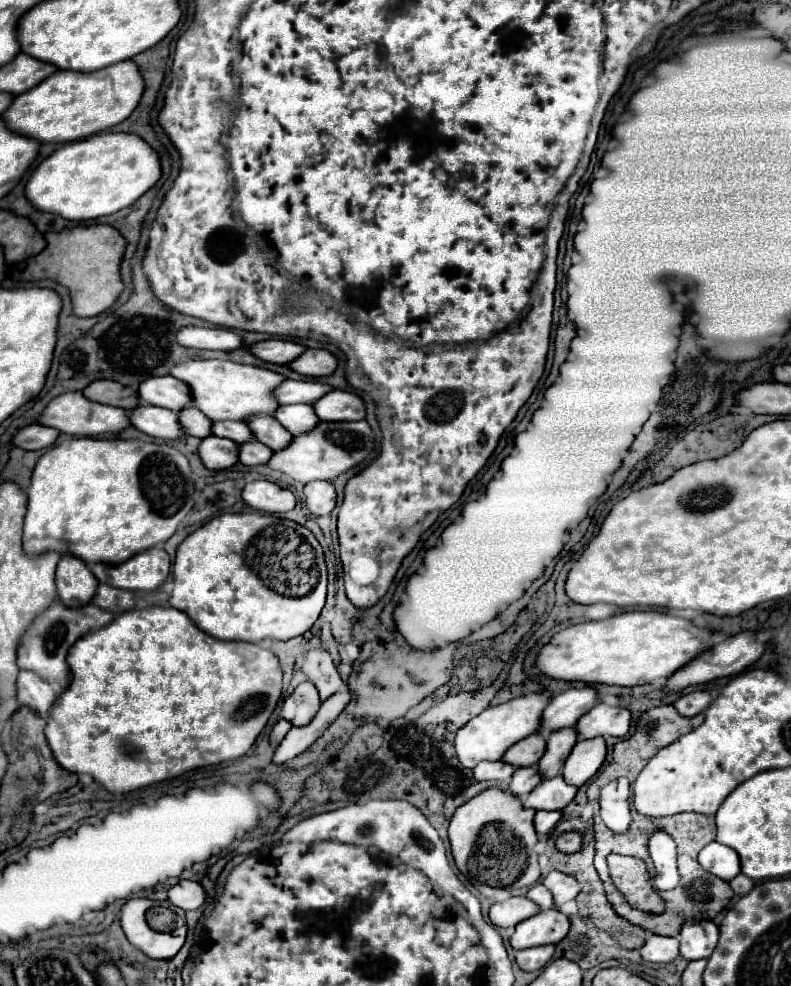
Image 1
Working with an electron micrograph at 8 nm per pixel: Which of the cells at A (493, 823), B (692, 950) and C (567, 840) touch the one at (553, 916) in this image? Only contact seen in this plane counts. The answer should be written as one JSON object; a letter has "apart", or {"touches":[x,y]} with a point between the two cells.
{"A":"apart","B":"apart","C":"apart"}

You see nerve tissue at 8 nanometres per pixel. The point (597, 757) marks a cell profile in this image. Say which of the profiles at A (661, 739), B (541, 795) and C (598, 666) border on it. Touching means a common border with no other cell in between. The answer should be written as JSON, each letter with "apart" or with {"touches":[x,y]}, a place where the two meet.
{"A":{"touches":[596,772]},"B":{"touches":[567,782]},"C":"apart"}

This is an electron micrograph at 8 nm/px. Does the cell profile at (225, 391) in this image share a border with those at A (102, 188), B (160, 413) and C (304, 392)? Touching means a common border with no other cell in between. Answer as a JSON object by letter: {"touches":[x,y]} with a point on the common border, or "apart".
{"A":"apart","B":"apart","C":{"touches":[272,392]}}

